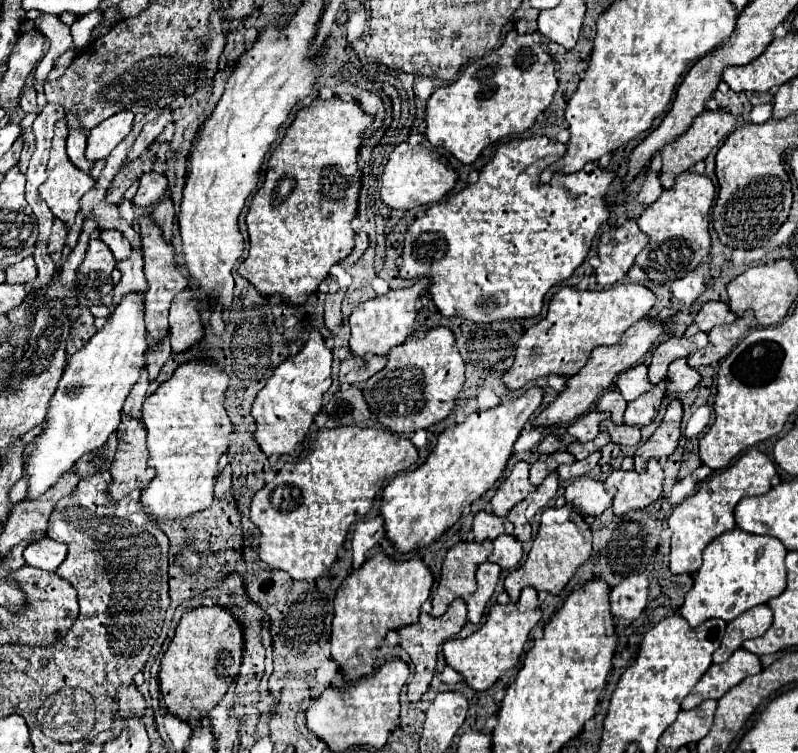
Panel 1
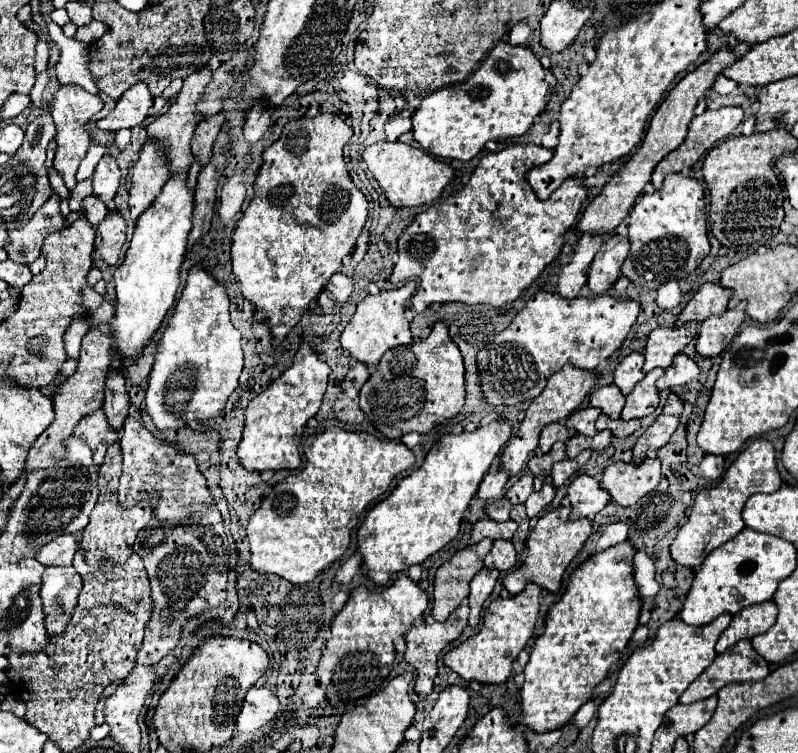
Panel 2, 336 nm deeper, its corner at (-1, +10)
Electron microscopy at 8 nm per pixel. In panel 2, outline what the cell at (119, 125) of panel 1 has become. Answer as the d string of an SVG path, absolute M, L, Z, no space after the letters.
M137 83L131 89L123 93L123 97L117 101L113 111L99 119L95 125L103 131L119 131L119 129L131 129L135 125L141 125L145 117L149 115L149 109L153 107L153 97L145 83Z

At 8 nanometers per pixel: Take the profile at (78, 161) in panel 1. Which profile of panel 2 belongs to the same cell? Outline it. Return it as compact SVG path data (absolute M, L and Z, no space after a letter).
M109 153L103 155L93 173L93 195L101 197L105 203L113 201L119 187L119 177L121 171L117 167L117 161Z

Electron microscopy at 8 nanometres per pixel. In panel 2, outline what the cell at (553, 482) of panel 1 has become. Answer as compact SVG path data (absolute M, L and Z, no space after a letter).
M545 477L545 483L543 483L541 491L533 491L533 493L529 495L529 499L525 501L525 505L527 505L527 515L529 515L529 517L539 515L539 513L553 501L553 497L555 497L555 487L553 487L549 481L551 481L551 479Z

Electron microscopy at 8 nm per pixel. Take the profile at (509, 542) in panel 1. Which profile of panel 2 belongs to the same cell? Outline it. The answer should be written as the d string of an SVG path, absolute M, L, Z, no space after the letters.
M505 539L493 541L493 549L489 553L489 559L491 559L491 567L495 567L499 571L513 569L517 563L517 553L515 553L513 543L505 541Z

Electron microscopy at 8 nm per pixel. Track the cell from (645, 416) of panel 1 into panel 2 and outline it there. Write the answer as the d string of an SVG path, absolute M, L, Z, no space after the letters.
M653 369L627 395L627 403L625 403L623 413L621 413L621 417L625 421L629 421L629 419L641 419L645 415L651 415L657 409L657 405L659 405L659 391L655 387L655 381L663 373L665 373L663 369Z

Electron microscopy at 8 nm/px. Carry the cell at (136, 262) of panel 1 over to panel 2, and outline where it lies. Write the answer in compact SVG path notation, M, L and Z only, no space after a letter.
M147 139L145 147L139 153L139 161L133 167L131 179L133 181L129 189L129 209L131 219L137 221L139 215L153 203L157 193L161 193L161 187L169 179L167 157L157 143Z

